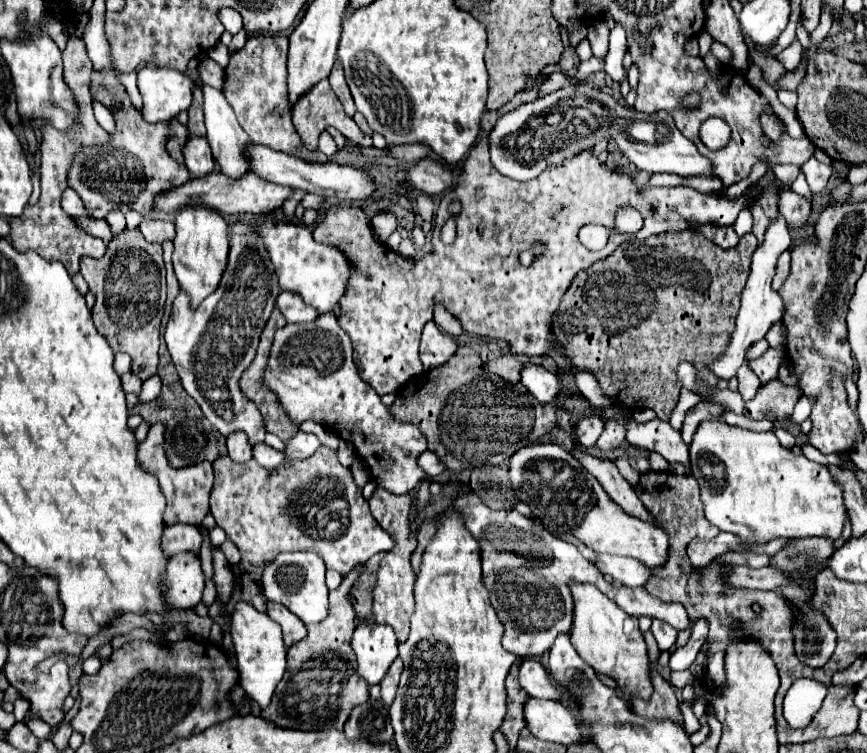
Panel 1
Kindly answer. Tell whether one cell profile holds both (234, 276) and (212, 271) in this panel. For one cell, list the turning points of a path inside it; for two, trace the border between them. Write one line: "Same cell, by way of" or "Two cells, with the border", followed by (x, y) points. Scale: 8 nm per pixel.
Two cells, with the border (197, 308), (219, 288), (222, 276), (228, 267), (228, 256), (230, 253), (229, 235)

